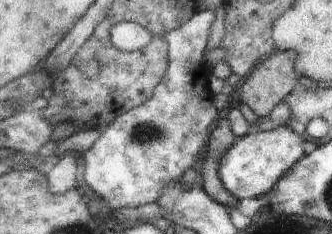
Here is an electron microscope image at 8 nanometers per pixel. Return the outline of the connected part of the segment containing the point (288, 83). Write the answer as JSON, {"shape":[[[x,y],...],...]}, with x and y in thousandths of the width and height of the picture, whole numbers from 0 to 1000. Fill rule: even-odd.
{"shape":[[[883,214],[822,222],[723,359],[726,423],[780,504],[807,496],[822,462],[901,372],[886,308]]]}

